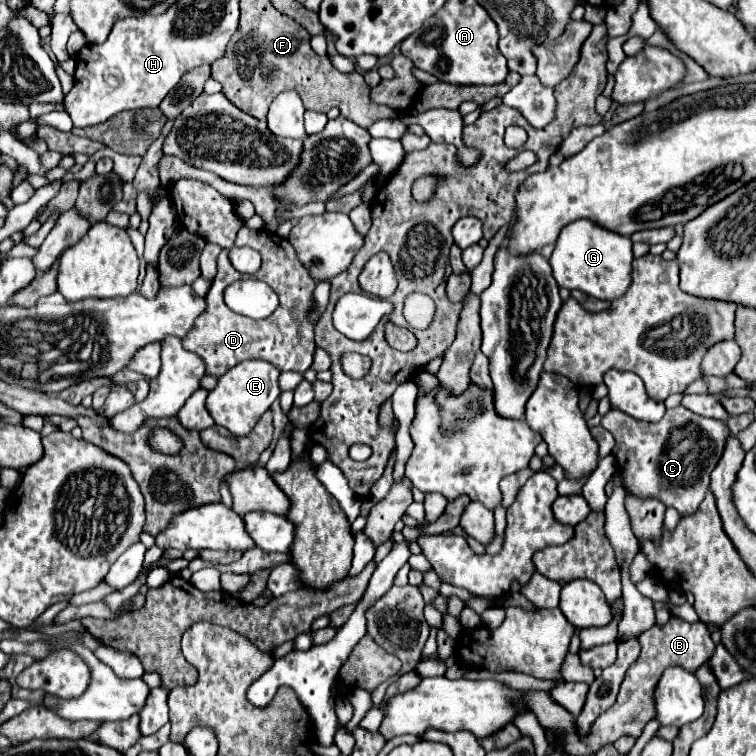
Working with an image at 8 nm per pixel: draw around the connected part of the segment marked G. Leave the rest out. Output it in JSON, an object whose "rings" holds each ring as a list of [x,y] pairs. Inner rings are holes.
{"rings":[[[575,220],[561,230],[555,250],[551,254],[551,268],[557,284],[567,290],[583,290],[585,294],[599,300],[615,300],[623,296],[631,284],[631,240],[619,236],[591,220]]]}

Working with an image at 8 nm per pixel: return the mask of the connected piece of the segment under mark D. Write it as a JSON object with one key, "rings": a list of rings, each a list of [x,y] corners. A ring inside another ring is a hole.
{"rings":[[[241,226],[235,238],[235,246],[251,246],[261,254],[261,268],[255,274],[241,274],[233,268],[229,260],[229,250],[223,250],[219,254],[217,262],[217,276],[207,292],[207,312],[199,316],[195,322],[195,328],[183,338],[183,348],[187,352],[197,354],[205,362],[205,374],[209,376],[223,376],[227,370],[231,370],[235,364],[245,362],[245,360],[267,360],[275,364],[281,372],[285,370],[295,370],[295,372],[305,372],[311,362],[313,362],[313,352],[315,352],[315,342],[313,342],[313,330],[315,322],[309,320],[311,306],[315,306],[313,300],[313,290],[317,286],[315,280],[311,280],[309,270],[301,264],[297,258],[293,246],[269,232],[257,232],[249,230],[247,226]],[[241,278],[255,278],[267,282],[279,296],[279,306],[273,312],[273,316],[265,320],[251,320],[245,316],[239,316],[227,308],[223,302],[223,290],[241,280]]]}

